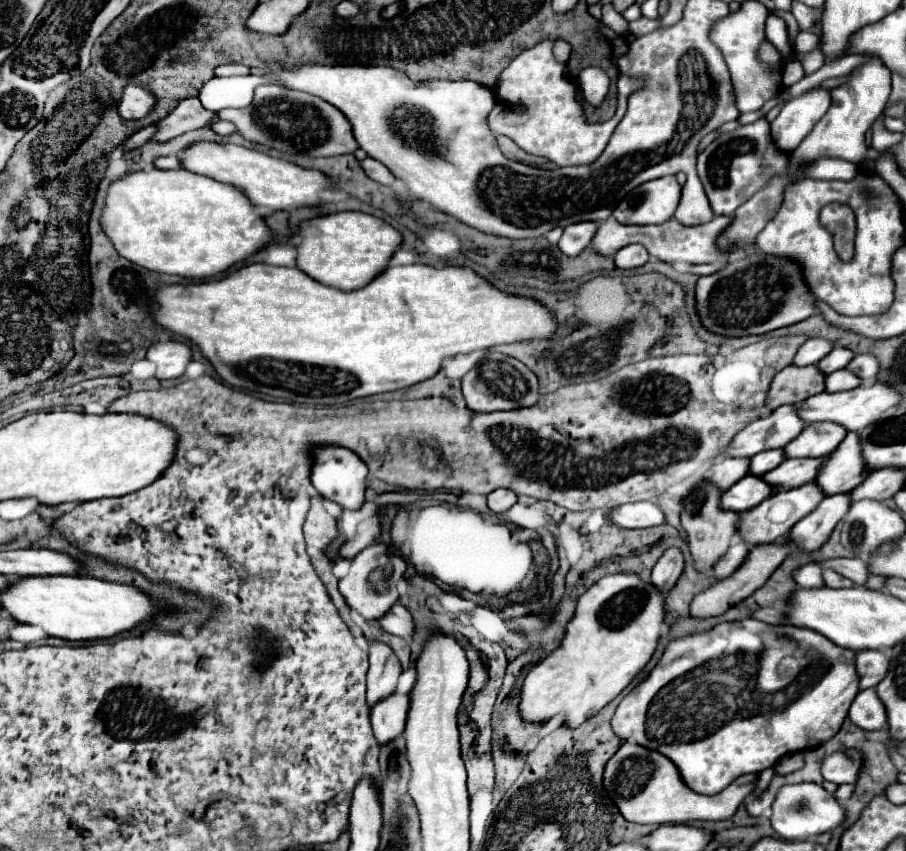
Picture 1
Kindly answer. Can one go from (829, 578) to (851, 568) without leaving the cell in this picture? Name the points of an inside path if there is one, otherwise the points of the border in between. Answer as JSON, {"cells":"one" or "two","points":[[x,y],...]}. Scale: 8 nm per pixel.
{"cells":"two","points":[[822,568],[836,571],[836,573],[853,581],[855,586]]}

